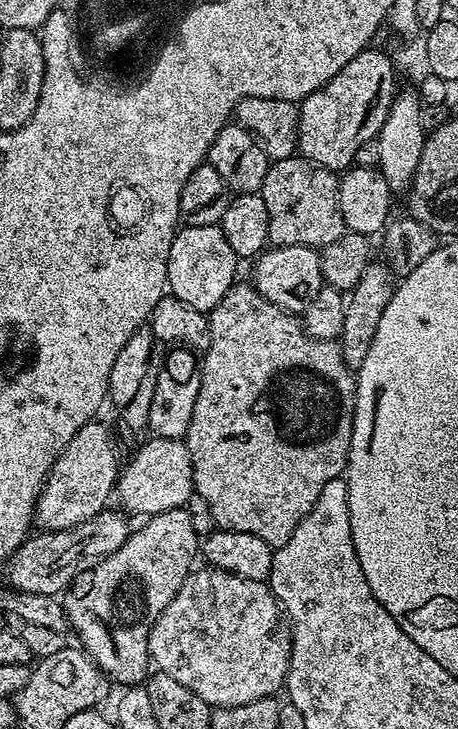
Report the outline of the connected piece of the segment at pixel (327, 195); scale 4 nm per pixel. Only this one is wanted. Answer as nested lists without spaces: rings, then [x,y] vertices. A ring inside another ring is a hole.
[[[299,154],[269,163],[258,193],[266,202],[266,214],[270,214],[269,241],[276,246],[306,246],[323,250],[330,242],[342,238],[346,229],[338,206],[339,185],[337,173],[311,164]]]

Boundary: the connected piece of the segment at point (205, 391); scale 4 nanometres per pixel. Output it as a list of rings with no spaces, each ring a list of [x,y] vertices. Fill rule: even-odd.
[[[249,283],[234,284],[222,301],[218,302],[218,306],[210,311],[209,322],[210,346],[202,356],[198,402],[194,402],[194,418],[190,418],[186,437],[192,463],[192,487],[195,495],[206,498],[206,506],[210,506],[210,514],[214,514],[217,529],[254,534],[254,538],[262,538],[262,542],[266,542],[275,550],[290,542],[290,534],[294,534],[294,530],[298,530],[298,522],[302,522],[302,518],[306,518],[306,514],[314,510],[314,502],[318,502],[318,494],[322,494],[326,482],[339,480],[345,475],[356,409],[356,378],[343,361],[339,343],[328,338],[314,339],[305,331],[303,323],[295,315],[284,312],[268,299],[262,298],[260,292]]]

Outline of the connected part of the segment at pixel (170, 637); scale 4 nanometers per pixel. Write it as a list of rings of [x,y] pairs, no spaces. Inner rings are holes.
[[[197,567],[189,572],[188,577],[182,582],[178,594],[174,594],[170,606],[166,606],[166,610],[162,610],[158,622],[154,622],[148,639],[148,655],[151,663],[159,671],[170,674],[170,678],[182,682],[182,686],[186,686],[186,690],[194,690],[194,694],[198,694],[198,698],[202,698],[207,704],[211,704],[213,709],[246,706],[246,702],[254,702],[258,698],[266,698],[267,696],[276,696],[279,693],[279,688],[281,691],[285,687],[288,675],[288,658],[292,654],[292,633],[285,617],[282,615],[279,600],[265,581],[235,576],[221,568],[203,567]]]

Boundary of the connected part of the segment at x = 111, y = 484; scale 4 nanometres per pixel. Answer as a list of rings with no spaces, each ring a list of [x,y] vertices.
[[[93,418],[84,424],[74,438],[62,450],[62,454],[54,462],[48,479],[44,481],[44,488],[36,500],[35,523],[45,532],[57,532],[78,526],[90,517],[109,507],[108,499],[113,499],[118,479],[118,464],[116,468],[116,444],[112,441],[112,432],[104,424],[99,424],[99,419]]]

